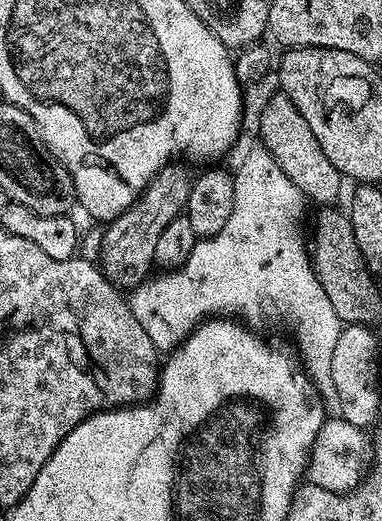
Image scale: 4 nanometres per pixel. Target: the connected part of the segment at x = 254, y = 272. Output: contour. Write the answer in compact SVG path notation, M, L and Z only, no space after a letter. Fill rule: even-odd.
M255 146L242 161L239 162L238 168L234 172L234 189L236 190L236 198L232 202L232 215L228 218L228 222L224 222L224 230L220 230L215 236L199 239L194 249L190 251L190 256L185 262L179 264L173 270L163 271L163 276L157 274L151 275L133 288L129 293L128 299L132 314L136 314L136 322L140 322L140 326L144 326L144 330L148 334L148 338L152 338L152 346L158 348L159 353L169 354L198 327L199 323L207 318L241 318L243 321L251 322L257 316L283 316L290 323L290 328L294 331L294 336L298 339L297 355L302 355L301 363L304 365L305 371L308 373L314 385L318 387L322 393L322 403L327 409L337 410L340 406L340 398L336 398L336 386L332 382L332 350L336 350L336 338L340 338L344 327L342 320L336 314L336 310L332 310L332 302L328 302L328 294L324 294L324 286L320 286L320 278L316 278L314 266L310 259L310 248L308 247L308 236L302 233L302 219L306 216L306 206L308 207L307 196L304 195L293 184L292 179L280 168L276 162L276 158L272 156L269 150L261 146Z

